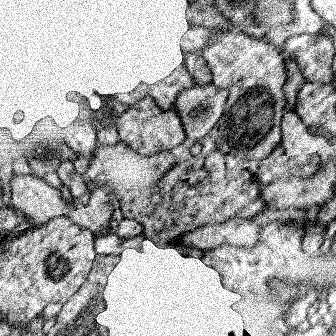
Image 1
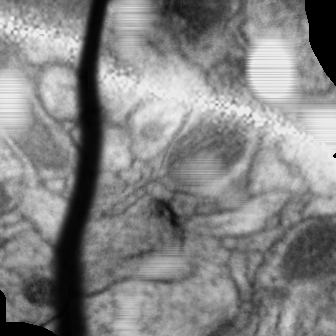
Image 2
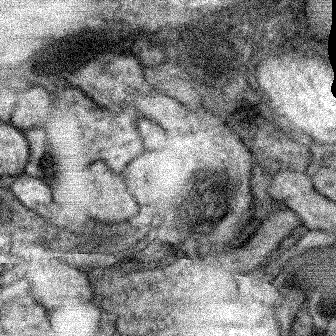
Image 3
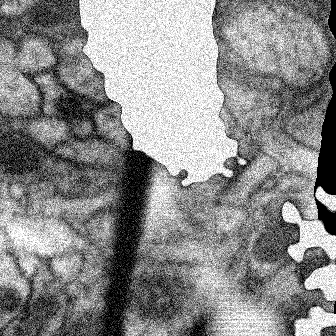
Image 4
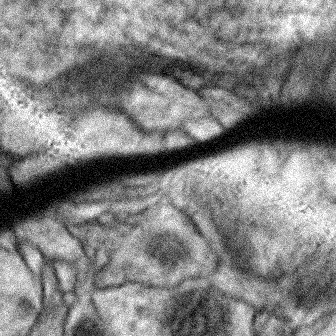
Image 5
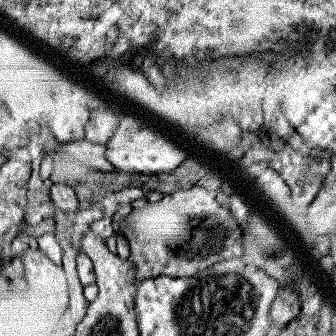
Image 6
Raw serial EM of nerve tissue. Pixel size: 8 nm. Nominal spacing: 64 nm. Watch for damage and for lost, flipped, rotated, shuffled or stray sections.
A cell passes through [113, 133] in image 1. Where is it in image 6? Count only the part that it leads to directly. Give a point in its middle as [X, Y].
[102, 125]

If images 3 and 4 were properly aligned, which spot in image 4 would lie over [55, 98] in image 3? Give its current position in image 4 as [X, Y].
[64, 46]

